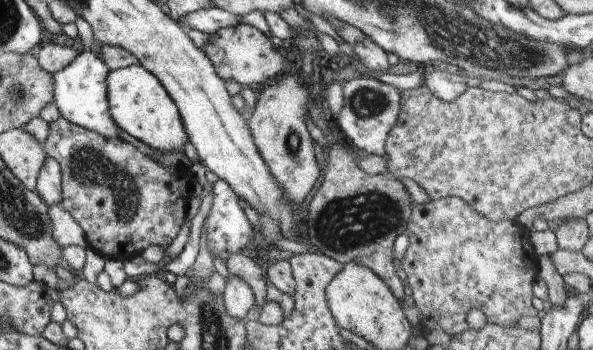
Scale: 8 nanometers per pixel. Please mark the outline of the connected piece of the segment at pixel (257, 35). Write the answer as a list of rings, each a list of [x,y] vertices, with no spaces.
[[[246,21],[209,33],[209,38],[210,41],[207,40],[201,49],[224,83],[232,80],[243,87],[261,86],[269,79],[276,78],[288,70],[287,60],[273,47],[266,31],[253,27]]]

